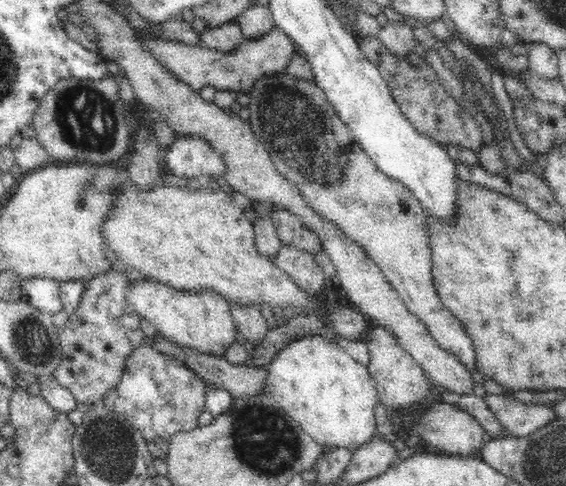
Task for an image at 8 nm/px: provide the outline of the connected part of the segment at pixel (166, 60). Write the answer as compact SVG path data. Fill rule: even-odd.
M274 28L257 39L246 40L238 45L236 50L228 53L206 49L199 45L148 38L141 31L138 31L137 36L139 41L151 51L155 60L171 76L178 78L187 87L200 90L206 85L212 85L214 89L226 91L229 94L233 91L248 93L260 76L286 72L288 64L297 51L290 37L287 37L279 28Z

